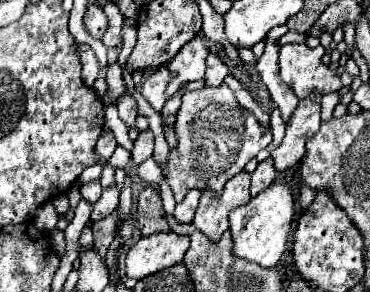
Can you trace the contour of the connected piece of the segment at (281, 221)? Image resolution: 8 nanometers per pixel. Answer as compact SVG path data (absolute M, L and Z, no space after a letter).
M275 182L255 198L251 198L247 204L231 210L229 214L229 232L233 236L233 256L243 258L249 262L257 262L261 268L273 268L281 254L287 250L287 240L293 224L293 194L291 188Z

